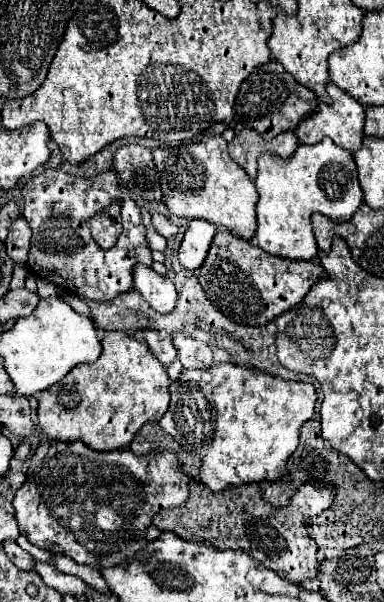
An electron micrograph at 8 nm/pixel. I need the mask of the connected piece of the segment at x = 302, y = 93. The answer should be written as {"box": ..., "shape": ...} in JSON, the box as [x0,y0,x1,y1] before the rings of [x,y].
{"box":[234,59,316,139],"shape":[[[272,59],[256,67],[240,85],[234,105],[234,119],[244,127],[256,129],[264,139],[272,139],[282,131],[294,129],[298,121],[308,115],[308,111],[314,111],[316,103],[316,95],[308,87],[300,85],[290,73],[286,73],[276,59]]]}

